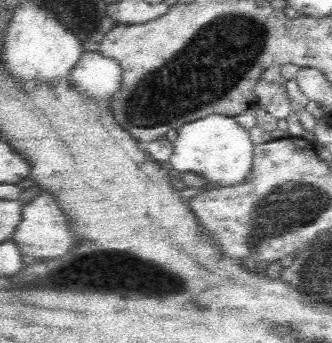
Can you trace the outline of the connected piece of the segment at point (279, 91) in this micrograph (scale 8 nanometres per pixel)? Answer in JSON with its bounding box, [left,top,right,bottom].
[253,77,293,119]

